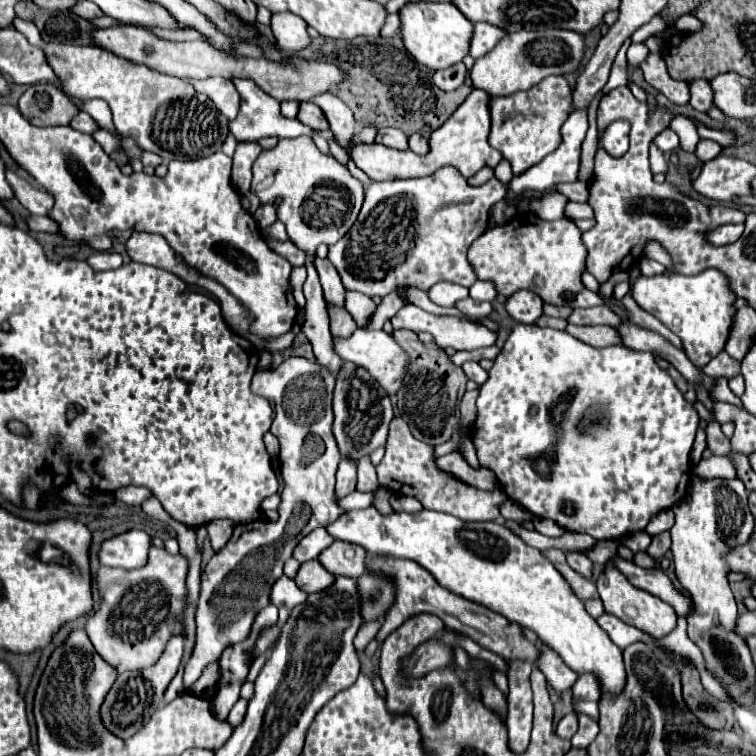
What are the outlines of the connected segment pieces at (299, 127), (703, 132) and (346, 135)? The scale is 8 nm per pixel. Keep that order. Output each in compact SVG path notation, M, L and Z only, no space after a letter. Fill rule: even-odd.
M233 78L231 80L237 88L237 92L241 94L241 108L239 108L239 114L233 122L229 122L229 128L233 126L233 136L239 140L239 142L257 142L261 140L263 136L277 136L277 138L295 138L295 136L311 136L313 130L309 126L303 126L297 118L289 120L289 118L283 118L279 114L279 102L273 102L273 98L269 98L269 94L263 94L263 90L253 82L253 80L247 80L247 78Z
M693 116L689 118L695 123L698 134L703 139L710 139L719 143L722 147L733 146L737 140L735 132L727 132L727 130L711 129L696 121Z
M329 92L315 96L313 102L323 110L325 118L329 120L329 126L331 126L331 132L335 136L335 142L343 150L347 150L349 140L357 130L357 122L353 118L353 112L345 106L345 102L341 98L337 98L337 96L329 94Z

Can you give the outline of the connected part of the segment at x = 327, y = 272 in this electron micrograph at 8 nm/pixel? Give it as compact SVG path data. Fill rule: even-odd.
M315 258L315 268L317 268L319 278L321 278L323 298L327 302L327 308L329 306L343 308L345 306L345 290L343 290L343 284L341 284L341 278L339 278L335 266L331 266L329 260Z

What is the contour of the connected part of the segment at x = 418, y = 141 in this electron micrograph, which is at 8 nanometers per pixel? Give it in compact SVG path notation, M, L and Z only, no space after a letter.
M411 134L409 136L409 148L415 152L415 154L427 154L427 138L419 136L419 134Z

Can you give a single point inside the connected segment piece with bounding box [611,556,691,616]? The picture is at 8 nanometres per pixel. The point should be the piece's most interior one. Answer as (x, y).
(654, 581)

